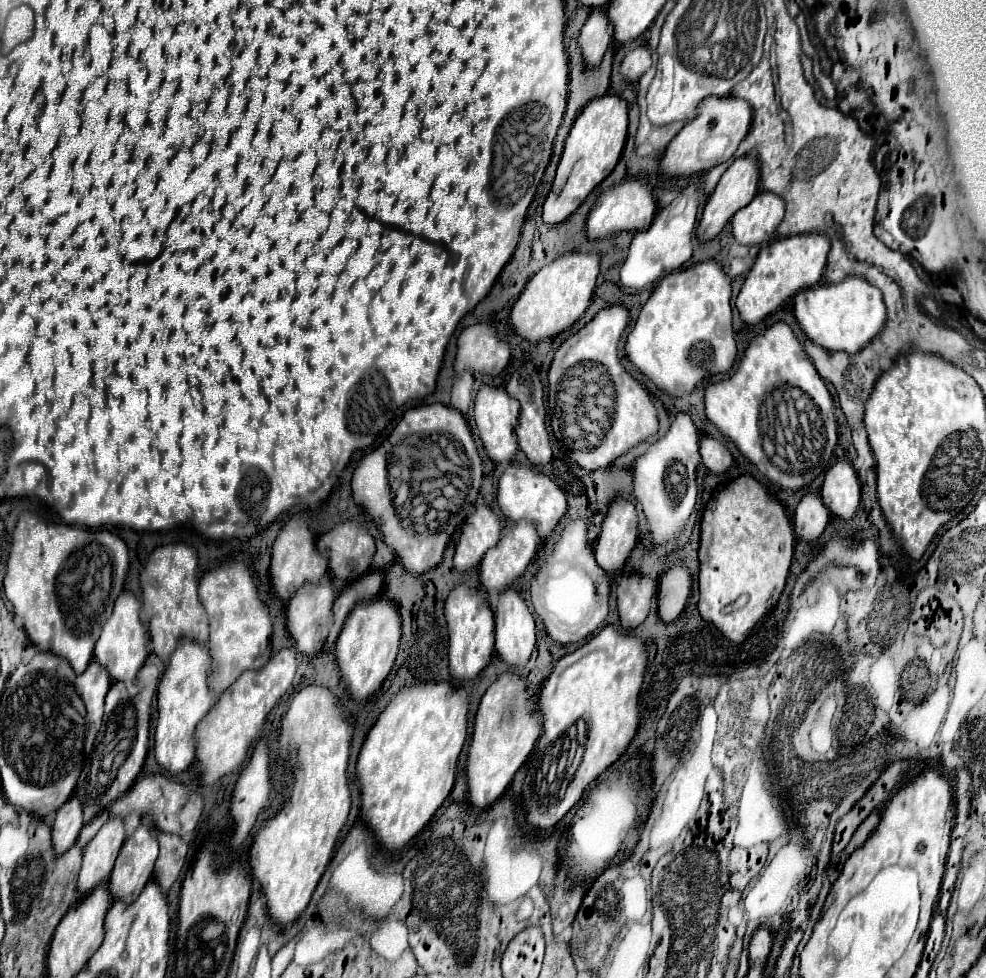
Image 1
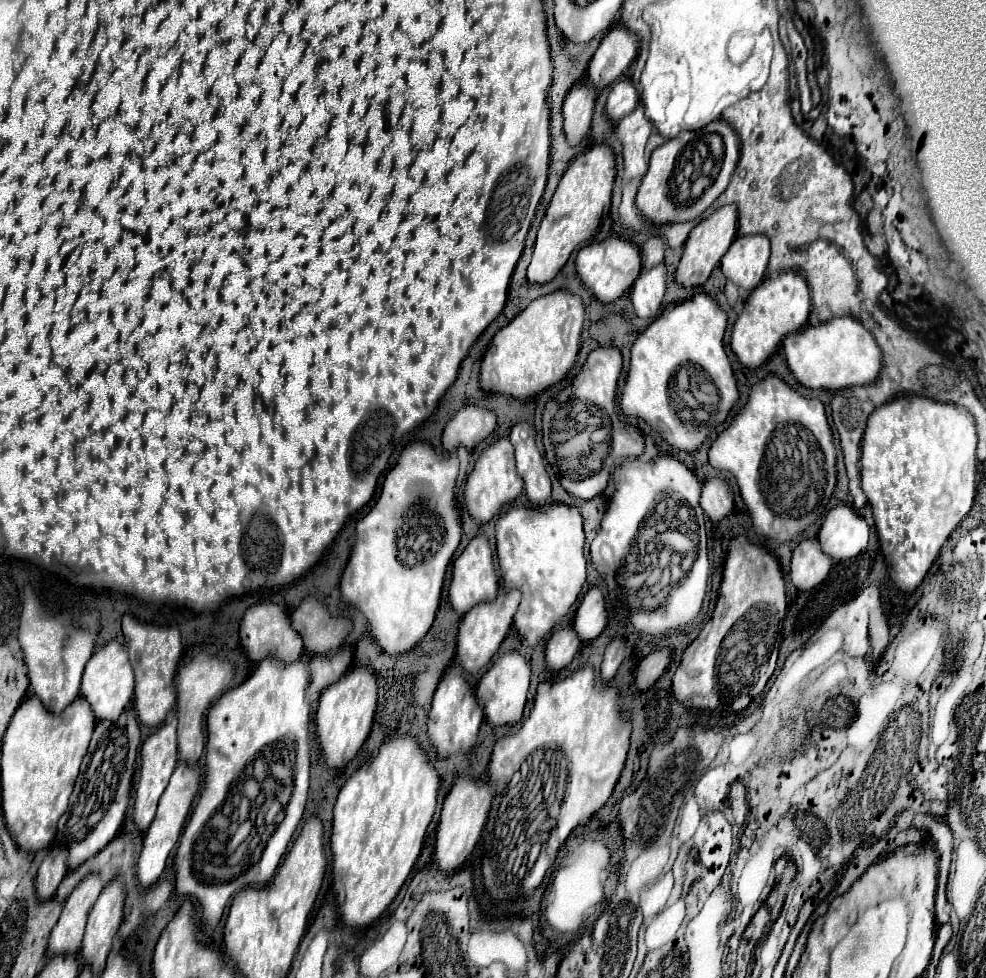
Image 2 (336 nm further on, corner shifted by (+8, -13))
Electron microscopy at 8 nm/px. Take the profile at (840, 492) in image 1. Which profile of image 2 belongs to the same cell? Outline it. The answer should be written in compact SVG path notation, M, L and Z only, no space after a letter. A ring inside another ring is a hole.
M835 506L817 536L823 552L833 560L847 560L869 544L869 526L851 506Z

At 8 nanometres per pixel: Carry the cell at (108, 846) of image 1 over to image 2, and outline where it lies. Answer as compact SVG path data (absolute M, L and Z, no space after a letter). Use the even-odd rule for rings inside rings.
M89 874L87 878L83 878L77 884L77 888L65 900L59 922L55 924L55 928L49 936L47 958L79 952L89 910L97 902L101 890L103 890L103 882L97 874Z

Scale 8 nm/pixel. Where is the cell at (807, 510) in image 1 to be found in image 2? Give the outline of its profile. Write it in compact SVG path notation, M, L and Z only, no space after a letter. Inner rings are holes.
M803 540L793 550L791 560L791 582L797 590L807 592L817 588L831 570L831 560L821 552L817 540Z

